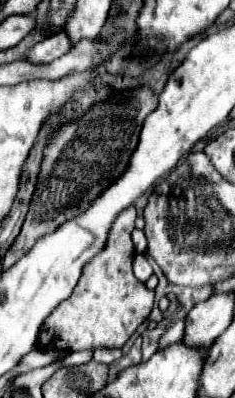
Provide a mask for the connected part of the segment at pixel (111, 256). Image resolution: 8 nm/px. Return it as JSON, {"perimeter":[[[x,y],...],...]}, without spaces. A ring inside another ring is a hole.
{"perimeter":[[[124,210],[120,218],[116,220],[116,226],[112,226],[112,234],[108,236],[108,246],[92,258],[92,262],[84,268],[84,274],[76,286],[76,294],[64,302],[64,306],[58,306],[44,322],[38,338],[40,350],[92,350],[92,348],[122,348],[126,340],[136,332],[136,328],[148,318],[154,306],[154,290],[150,290],[144,282],[140,282],[132,272],[132,260],[134,260],[134,244],[132,244],[132,230],[134,230],[136,210]]]}

